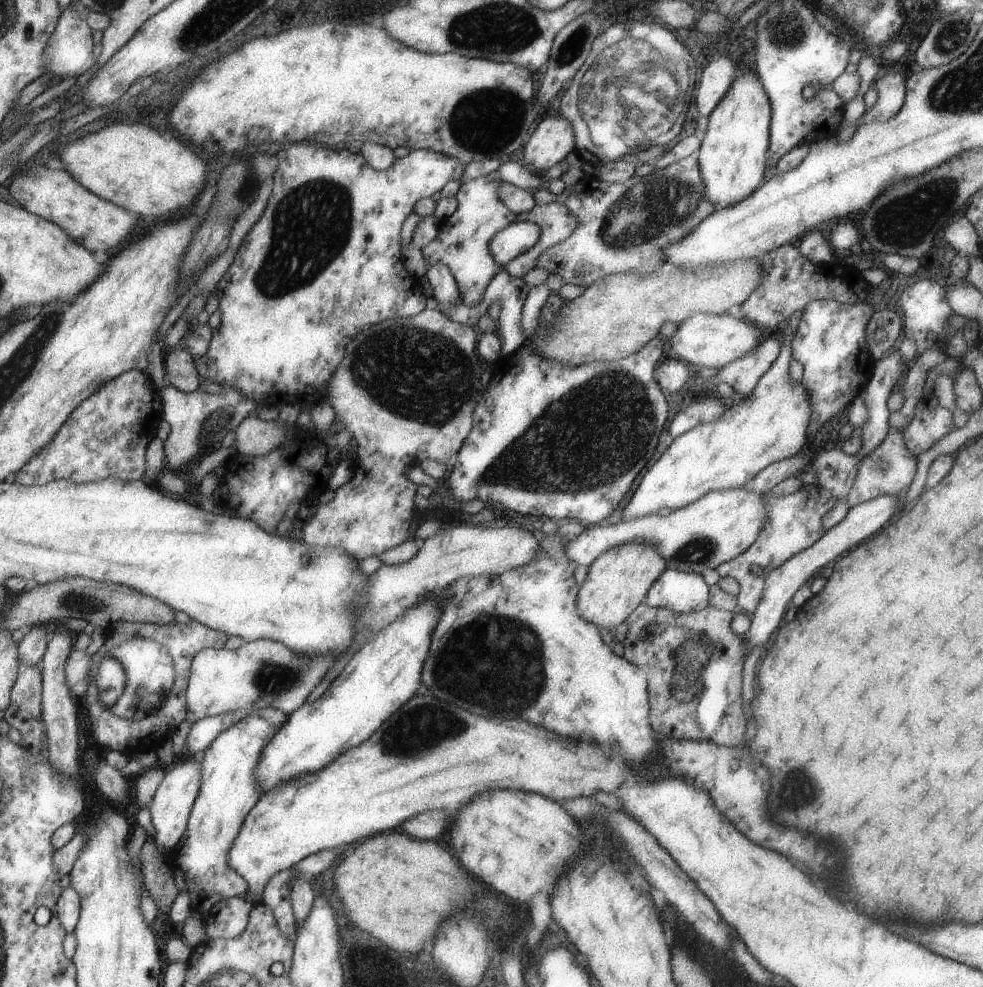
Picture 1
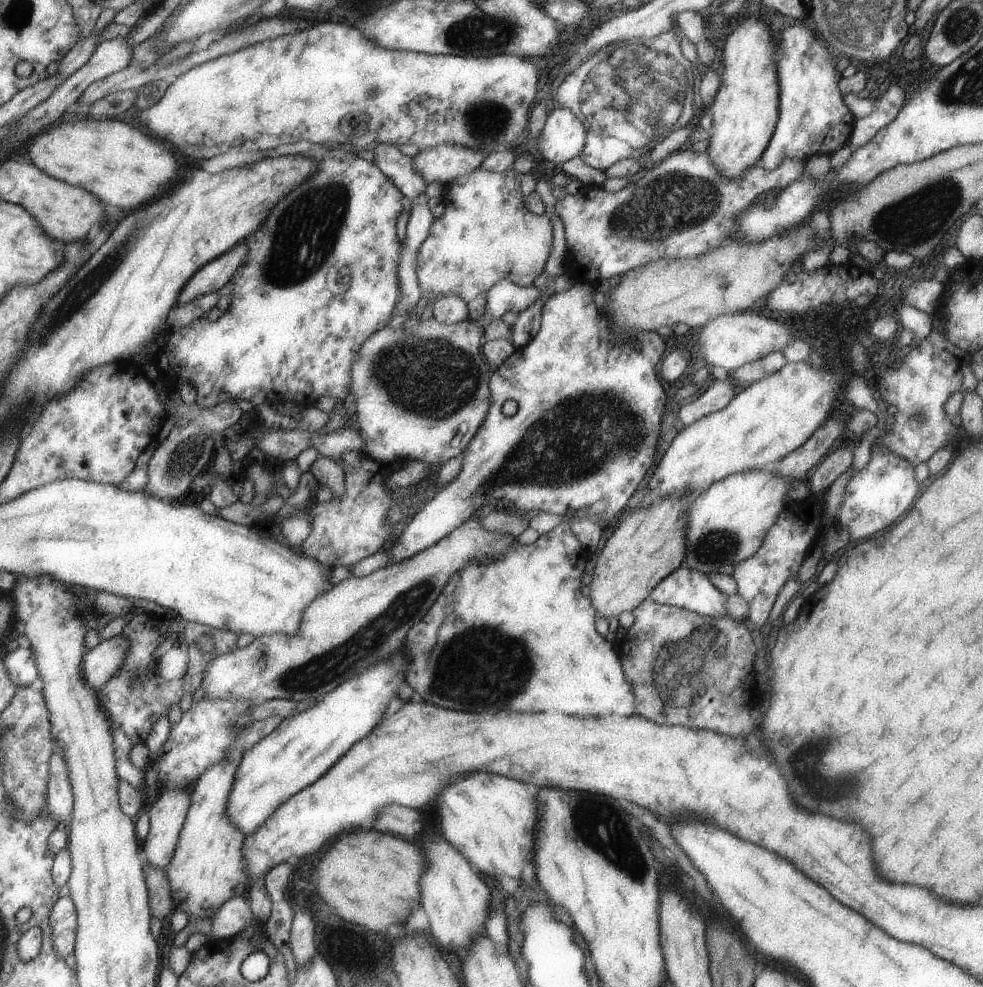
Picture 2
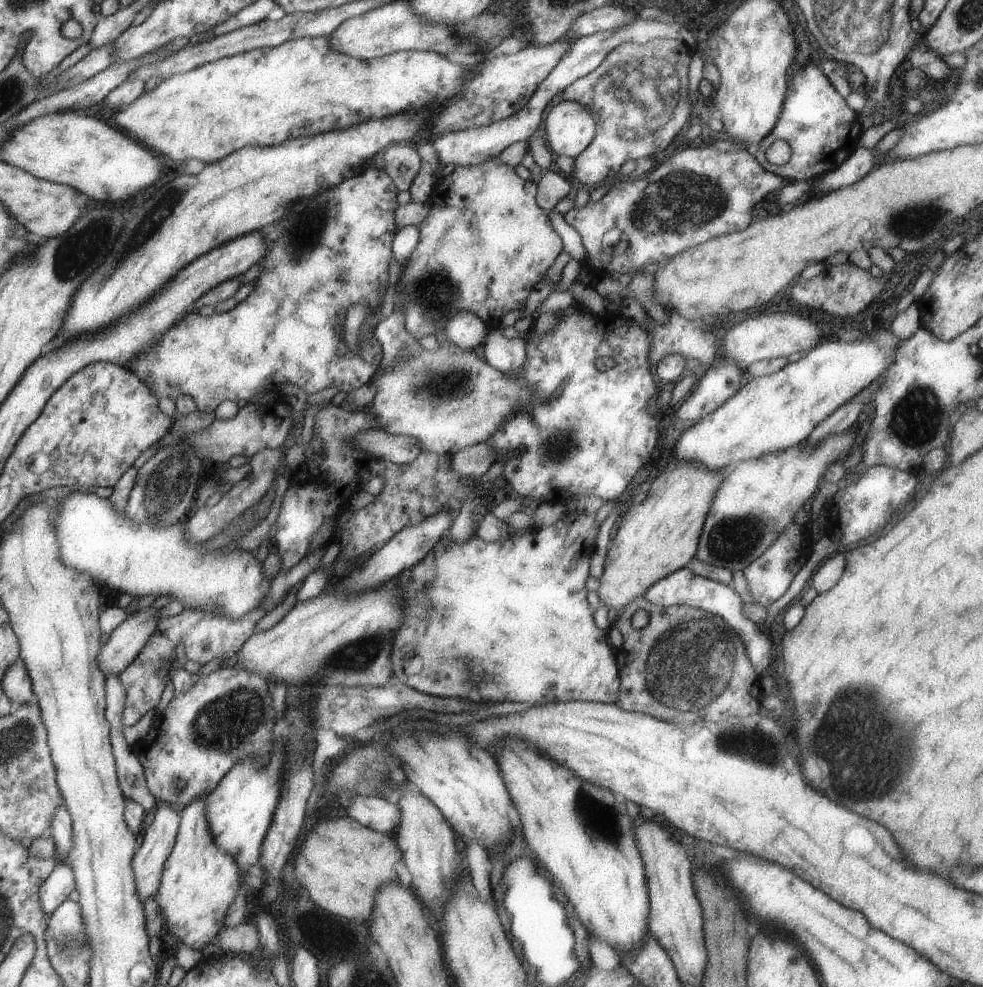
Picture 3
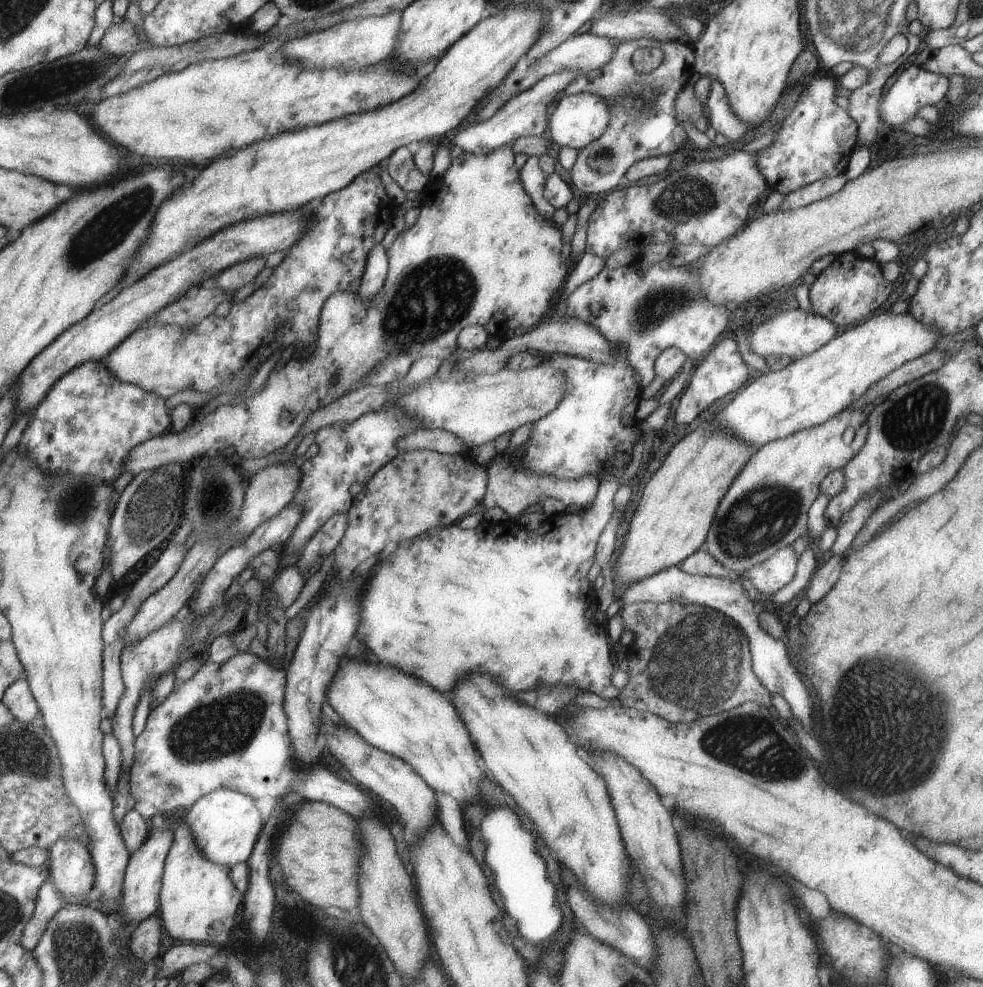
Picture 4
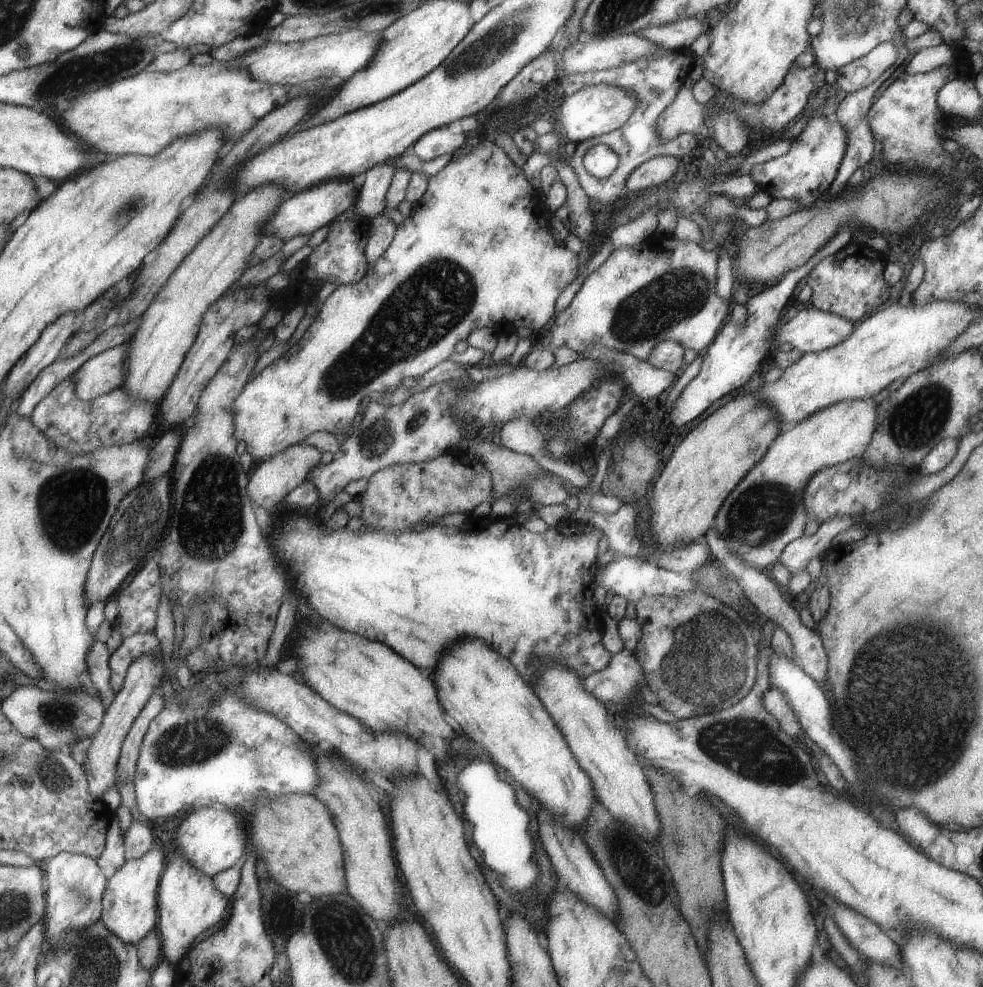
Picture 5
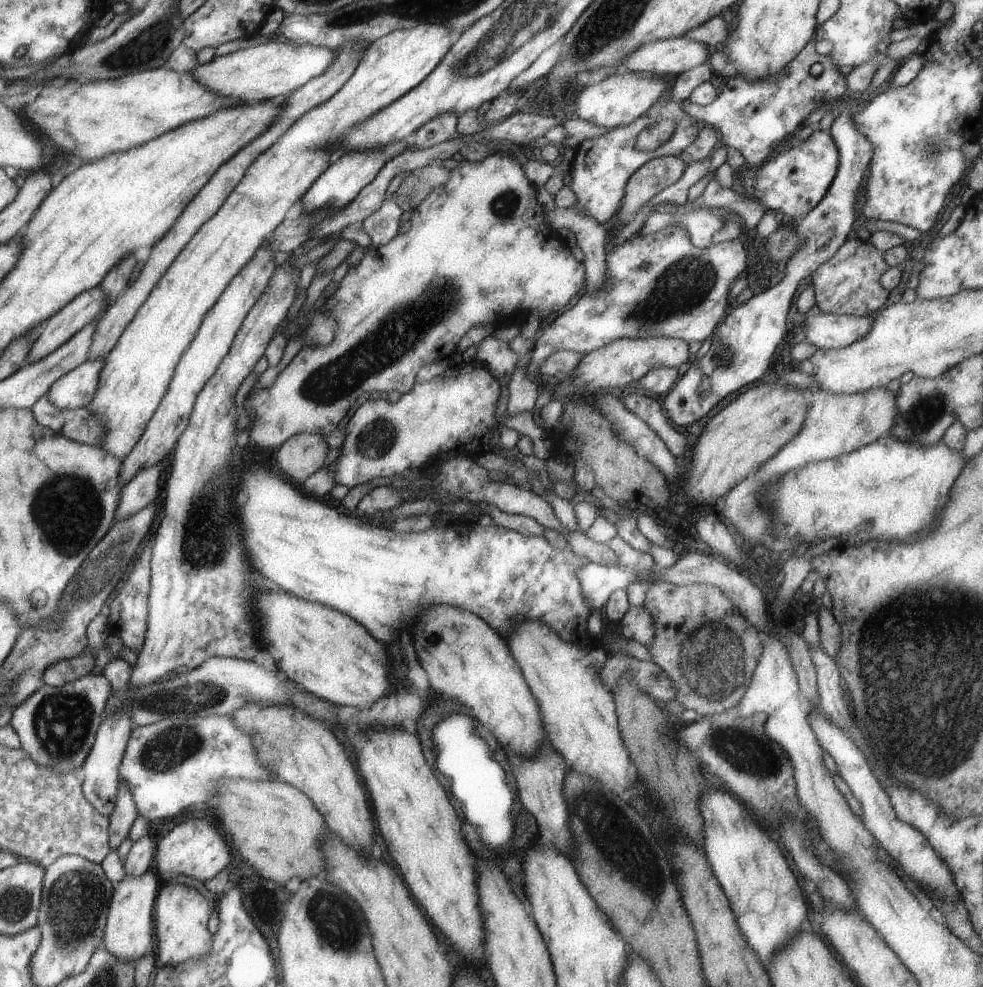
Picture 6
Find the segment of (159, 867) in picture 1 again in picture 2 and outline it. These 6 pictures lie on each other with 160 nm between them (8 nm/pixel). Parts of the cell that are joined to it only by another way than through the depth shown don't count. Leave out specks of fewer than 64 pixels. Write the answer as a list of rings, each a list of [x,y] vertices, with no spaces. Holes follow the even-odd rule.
[[[143,861],[142,867],[146,874],[144,881],[148,892],[151,918],[161,921],[167,914],[171,913],[173,906],[164,870],[153,868],[146,861]]]

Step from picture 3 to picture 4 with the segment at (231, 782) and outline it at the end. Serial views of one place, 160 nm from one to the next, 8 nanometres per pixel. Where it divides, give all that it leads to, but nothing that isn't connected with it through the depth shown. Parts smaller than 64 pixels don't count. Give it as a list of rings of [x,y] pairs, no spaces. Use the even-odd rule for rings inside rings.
[[[217,788],[201,796],[188,809],[185,822],[189,824],[195,846],[207,860],[221,866],[229,866],[229,869],[239,862],[247,861],[263,826],[263,820],[255,806],[255,799],[237,790]]]

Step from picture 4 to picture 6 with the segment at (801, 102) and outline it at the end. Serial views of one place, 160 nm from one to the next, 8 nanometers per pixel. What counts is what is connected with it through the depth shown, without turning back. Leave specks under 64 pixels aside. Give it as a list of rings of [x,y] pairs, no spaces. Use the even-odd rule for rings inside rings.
[[[813,128],[809,138],[801,140],[788,153],[765,160],[756,168],[754,196],[765,210],[783,215],[785,221],[797,224],[812,210],[829,189],[838,168],[838,153],[835,142],[827,130]]]

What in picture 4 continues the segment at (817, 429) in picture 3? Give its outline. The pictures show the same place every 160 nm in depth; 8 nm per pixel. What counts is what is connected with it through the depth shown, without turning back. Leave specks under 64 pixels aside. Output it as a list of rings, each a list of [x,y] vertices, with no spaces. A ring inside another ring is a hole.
[[[934,348],[929,350],[926,354],[917,356],[914,360],[901,364],[899,368],[895,368],[895,370],[889,372],[889,374],[885,374],[881,380],[873,382],[873,385],[867,388],[867,392],[865,392],[861,398],[857,398],[855,402],[849,404],[849,408],[851,410],[853,410],[853,408],[862,410],[862,408],[873,402],[876,398],[879,398],[879,396],[885,398],[889,392],[902,386],[905,382],[910,382],[915,378],[919,378],[919,376],[923,376],[923,374],[932,372],[935,368],[939,368],[939,366],[945,362],[945,356],[947,356],[945,352]]]

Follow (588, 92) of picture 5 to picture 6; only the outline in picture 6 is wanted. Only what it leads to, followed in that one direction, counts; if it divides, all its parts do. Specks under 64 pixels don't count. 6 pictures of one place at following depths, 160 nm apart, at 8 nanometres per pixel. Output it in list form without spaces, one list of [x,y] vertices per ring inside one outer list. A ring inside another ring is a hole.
[[[622,70],[581,90],[575,98],[574,118],[607,130],[625,126],[645,114],[651,104],[659,100],[663,90],[667,90],[667,82],[661,75]]]

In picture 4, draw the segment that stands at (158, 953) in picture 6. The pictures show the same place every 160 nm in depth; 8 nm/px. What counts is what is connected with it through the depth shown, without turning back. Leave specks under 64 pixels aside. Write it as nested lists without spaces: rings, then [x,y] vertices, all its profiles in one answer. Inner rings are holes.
[[[179,824],[173,834],[170,851],[164,861],[162,886],[158,895],[158,913],[165,932],[181,942],[208,943],[221,947],[225,942],[237,906],[243,897],[229,880],[229,866],[207,860],[195,846],[189,824]]]

